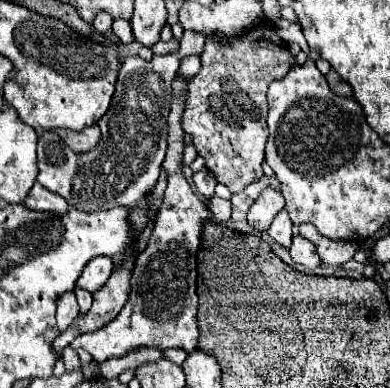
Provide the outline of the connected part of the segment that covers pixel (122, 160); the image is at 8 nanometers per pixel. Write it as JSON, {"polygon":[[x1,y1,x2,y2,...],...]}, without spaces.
{"polygon":[[182,52,154,56,150,62,142,60,140,56,128,56,122,62,122,68,116,80,116,92,112,96,112,106,116,106,116,112,108,112,100,120,102,142,98,144,98,148,84,154,76,154,62,142,62,138,56,132,52,130,42,132,38,138,38,168,40,168,38,182,50,192,64,196,72,208,78,208,84,212,110,210,118,206,126,208,142,202,154,190,154,184,160,176,162,160,166,154,166,138,168,138,166,114,170,112,170,82,178,72,180,58,182,58]]}

